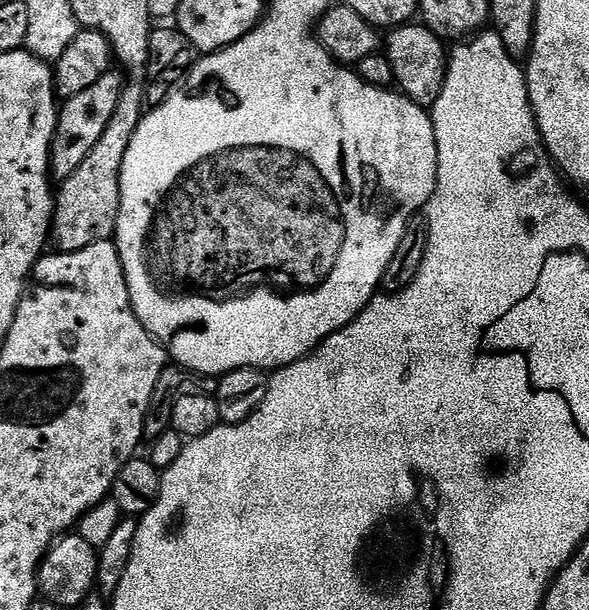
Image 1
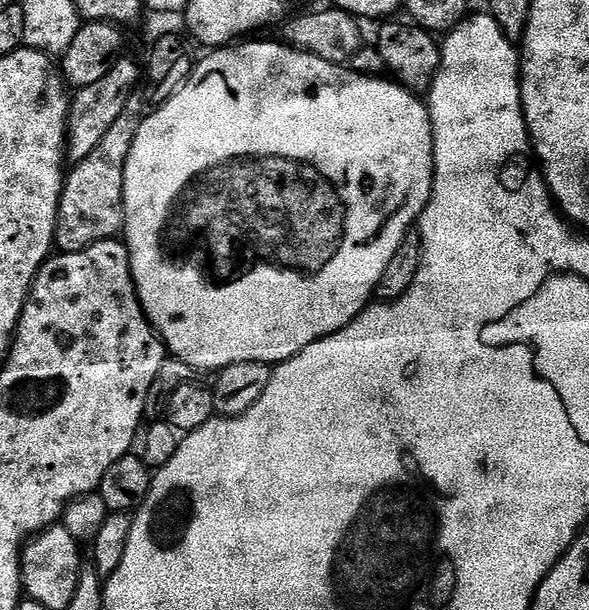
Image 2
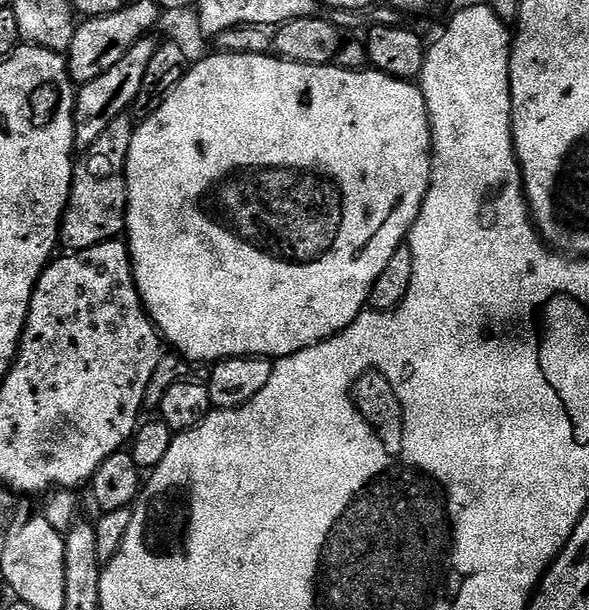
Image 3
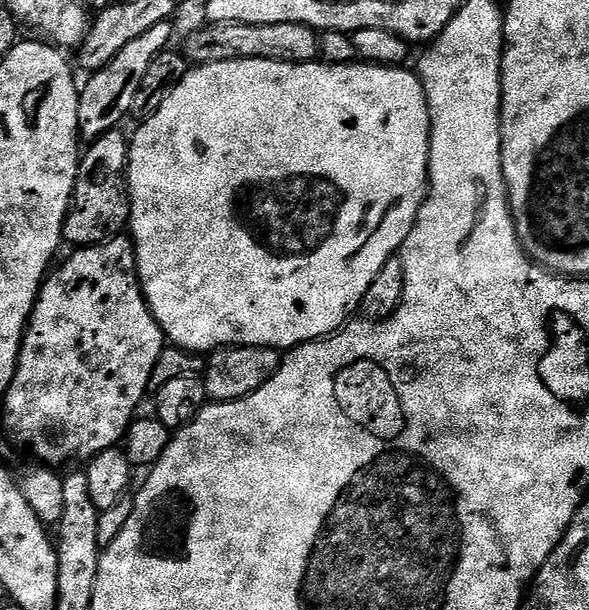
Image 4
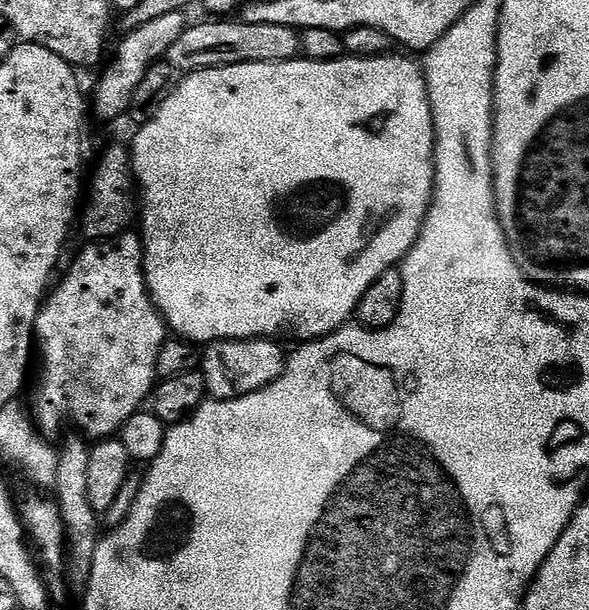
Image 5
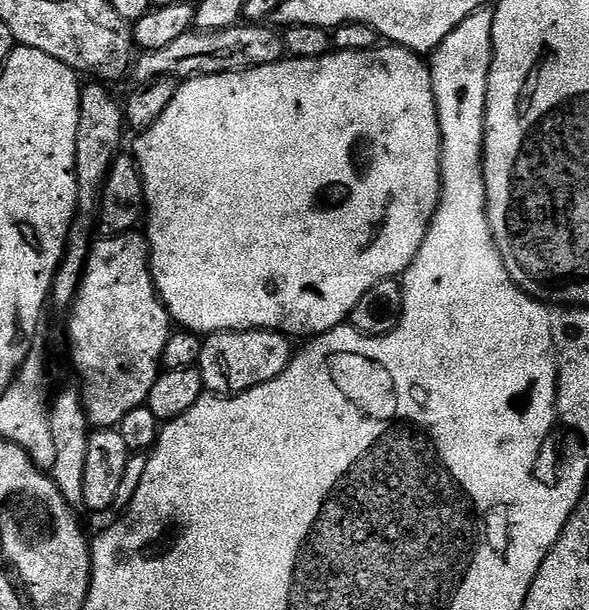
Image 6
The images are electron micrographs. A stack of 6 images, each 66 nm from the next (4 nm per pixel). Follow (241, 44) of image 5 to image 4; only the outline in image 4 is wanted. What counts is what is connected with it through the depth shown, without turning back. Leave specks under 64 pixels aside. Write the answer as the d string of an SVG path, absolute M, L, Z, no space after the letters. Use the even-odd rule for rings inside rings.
M278 22L278 26L253 24L208 24L182 45L193 65L230 62L231 60L273 60L287 64L310 64L320 56L320 36L310 26Z

